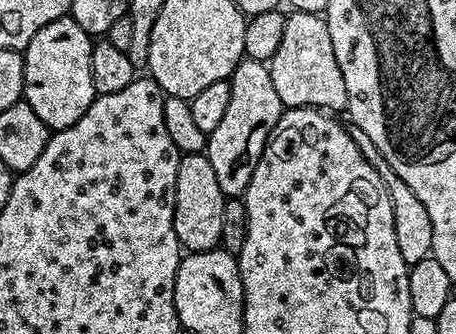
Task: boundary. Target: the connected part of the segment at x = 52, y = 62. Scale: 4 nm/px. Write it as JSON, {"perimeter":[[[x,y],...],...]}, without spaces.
{"perimeter":[[[72,16],[57,18],[51,24],[39,28],[35,36],[26,44],[23,57],[25,59],[25,93],[23,101],[35,108],[35,116],[56,132],[75,124],[79,116],[87,112],[87,108],[98,97],[93,87],[91,76],[91,52],[94,39],[84,30]]]}

